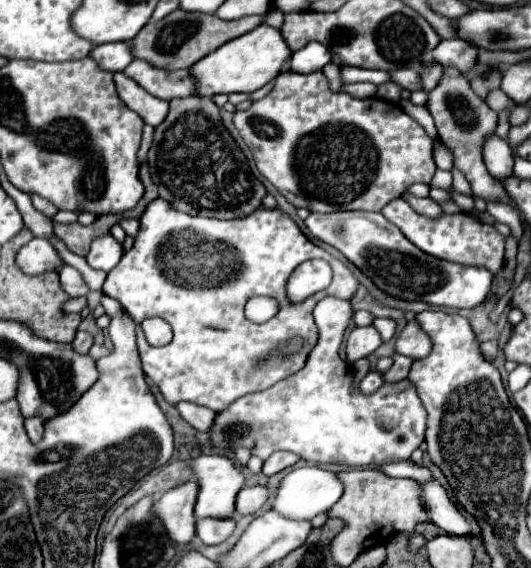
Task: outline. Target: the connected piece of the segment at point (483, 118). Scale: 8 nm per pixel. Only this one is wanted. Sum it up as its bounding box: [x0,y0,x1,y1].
[426,67,514,205]

